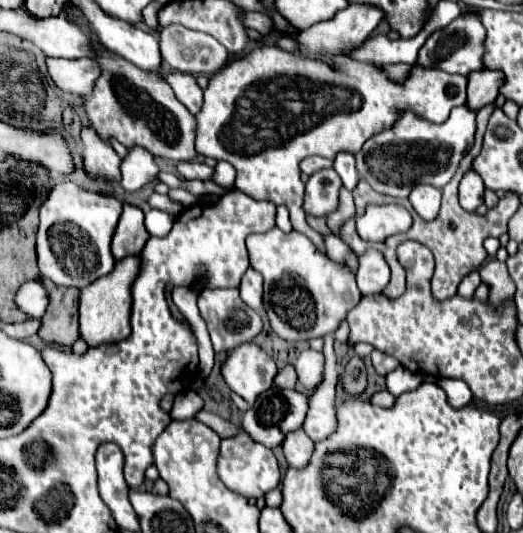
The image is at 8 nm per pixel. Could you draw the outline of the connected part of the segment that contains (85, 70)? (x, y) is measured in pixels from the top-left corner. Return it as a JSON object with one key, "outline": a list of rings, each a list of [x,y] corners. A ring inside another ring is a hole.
{"outline":[[[47,59],[49,75],[55,85],[67,93],[89,95],[95,81],[101,77],[101,67],[95,59]]]}

